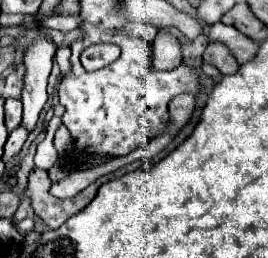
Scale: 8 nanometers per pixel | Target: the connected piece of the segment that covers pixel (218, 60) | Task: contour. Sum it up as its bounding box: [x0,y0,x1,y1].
[202,42,238,74]

